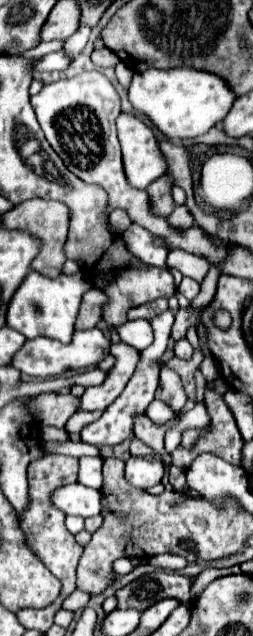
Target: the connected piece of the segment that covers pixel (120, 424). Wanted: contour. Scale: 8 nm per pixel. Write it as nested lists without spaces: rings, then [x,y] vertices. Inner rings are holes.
[[[168,308],[168,310],[164,310],[162,314],[154,316],[154,318],[150,320],[150,324],[152,324],[152,330],[154,330],[154,342],[150,344],[150,348],[146,348],[146,350],[140,352],[140,362],[138,362],[138,366],[136,366],[136,372],[134,372],[134,376],[130,378],[130,382],[126,384],[124,392],[116,398],[116,402],[112,402],[112,404],[104,410],[104,414],[102,414],[100,420],[96,420],[96,422],[92,422],[92,424],[88,424],[88,426],[84,428],[84,432],[82,432],[82,440],[84,440],[84,442],[94,444],[94,446],[114,446],[114,444],[124,442],[124,440],[130,438],[130,434],[132,434],[134,418],[146,414],[148,404],[154,400],[154,392],[156,392],[156,388],[158,388],[160,364],[162,364],[160,358],[162,358],[162,354],[164,354],[164,350],[166,350],[166,344],[168,344],[168,340],[170,340],[170,328],[172,328],[172,324],[174,324],[174,312]]]

